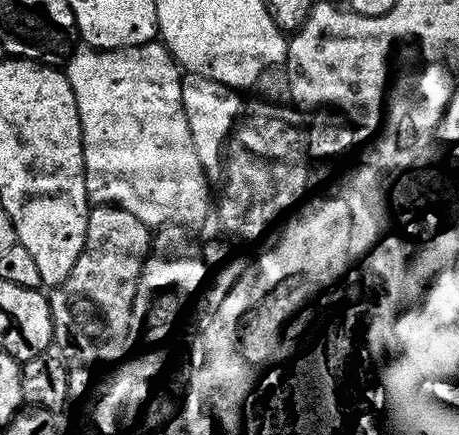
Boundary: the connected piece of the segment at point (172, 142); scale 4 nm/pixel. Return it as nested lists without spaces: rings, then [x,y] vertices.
[[[151,42],[132,46],[131,48],[91,48],[82,46],[74,55],[66,61],[64,71],[68,82],[72,86],[72,94],[76,94],[76,110],[80,114],[80,126],[82,127],[82,145],[84,146],[84,166],[86,167],[86,198],[91,205],[113,204],[116,208],[128,210],[128,214],[136,214],[140,222],[151,226],[165,226],[167,224],[202,224],[206,215],[212,212],[212,196],[210,200],[210,188],[208,177],[200,166],[200,158],[196,154],[196,146],[192,146],[192,130],[188,130],[188,114],[184,114],[184,102],[182,101],[182,77],[178,64],[169,49],[161,42]]]

